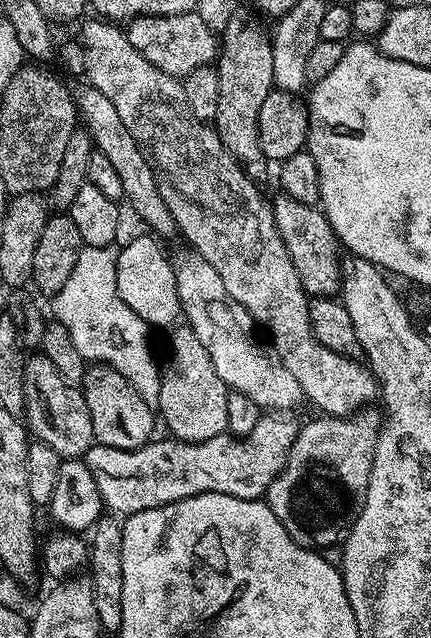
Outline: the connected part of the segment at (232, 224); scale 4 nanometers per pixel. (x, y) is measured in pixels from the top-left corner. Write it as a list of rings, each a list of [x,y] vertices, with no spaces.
[[[95,20],[88,26],[88,31],[82,40],[86,51],[87,81],[122,116],[122,124],[130,128],[130,136],[148,157],[149,164],[160,185],[162,200],[166,200],[166,208],[176,221],[176,229],[188,241],[187,245],[200,254],[222,276],[222,284],[226,284],[226,292],[238,300],[238,304],[245,306],[250,316],[256,319],[261,327],[268,326],[272,333],[270,345],[276,351],[282,364],[290,368],[290,376],[298,380],[301,395],[308,398],[317,406],[319,413],[334,418],[347,418],[367,407],[368,402],[378,394],[378,383],[367,365],[357,359],[347,358],[322,344],[314,336],[310,324],[308,304],[310,295],[304,290],[298,272],[294,272],[294,264],[286,252],[286,244],[282,244],[282,236],[278,236],[276,221],[272,215],[269,199],[260,195],[257,179],[251,178],[244,171],[243,166],[220,142],[215,129],[192,115],[188,102],[184,99],[184,87],[181,79],[162,72],[162,68],[154,68],[142,52],[138,52],[130,44],[127,33],[119,25],[105,24]]]

